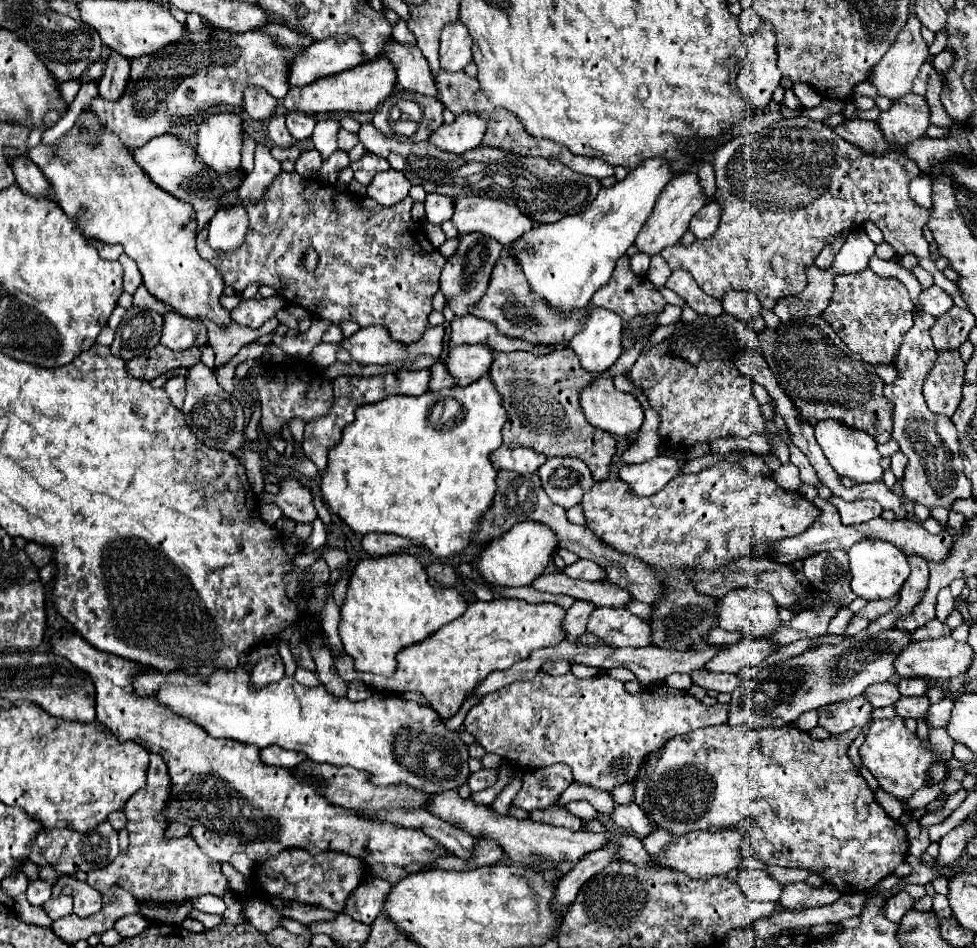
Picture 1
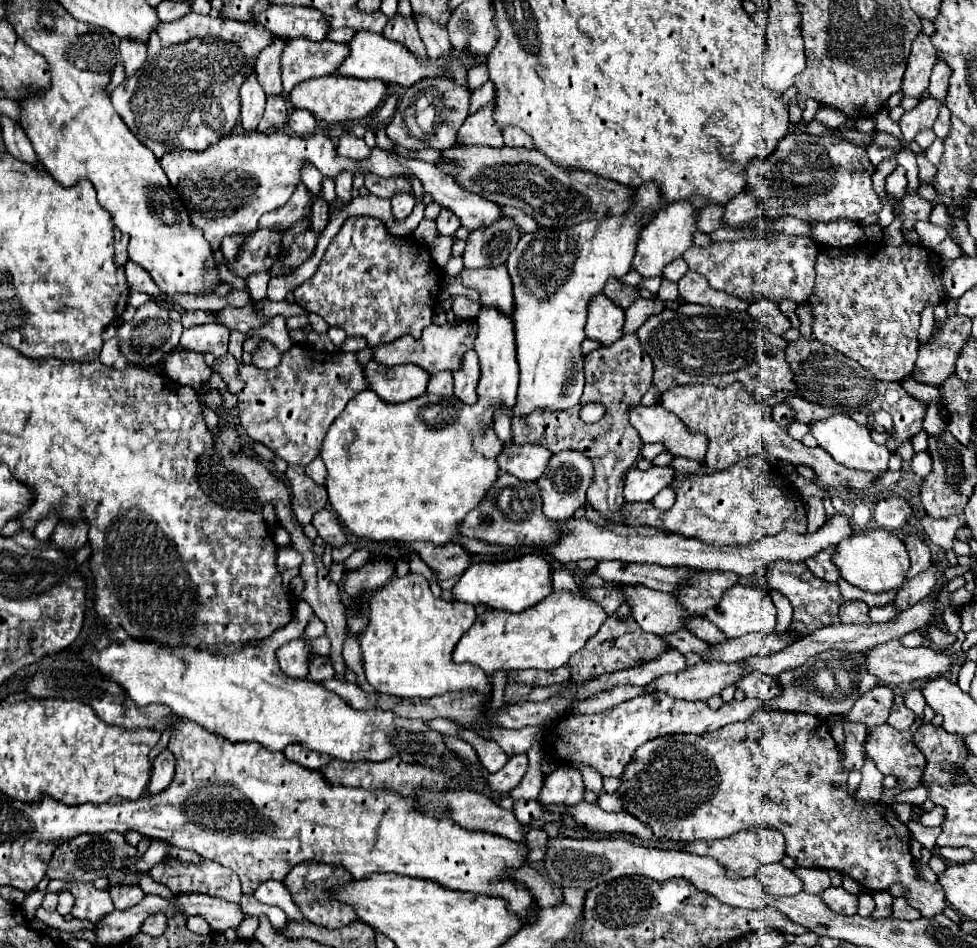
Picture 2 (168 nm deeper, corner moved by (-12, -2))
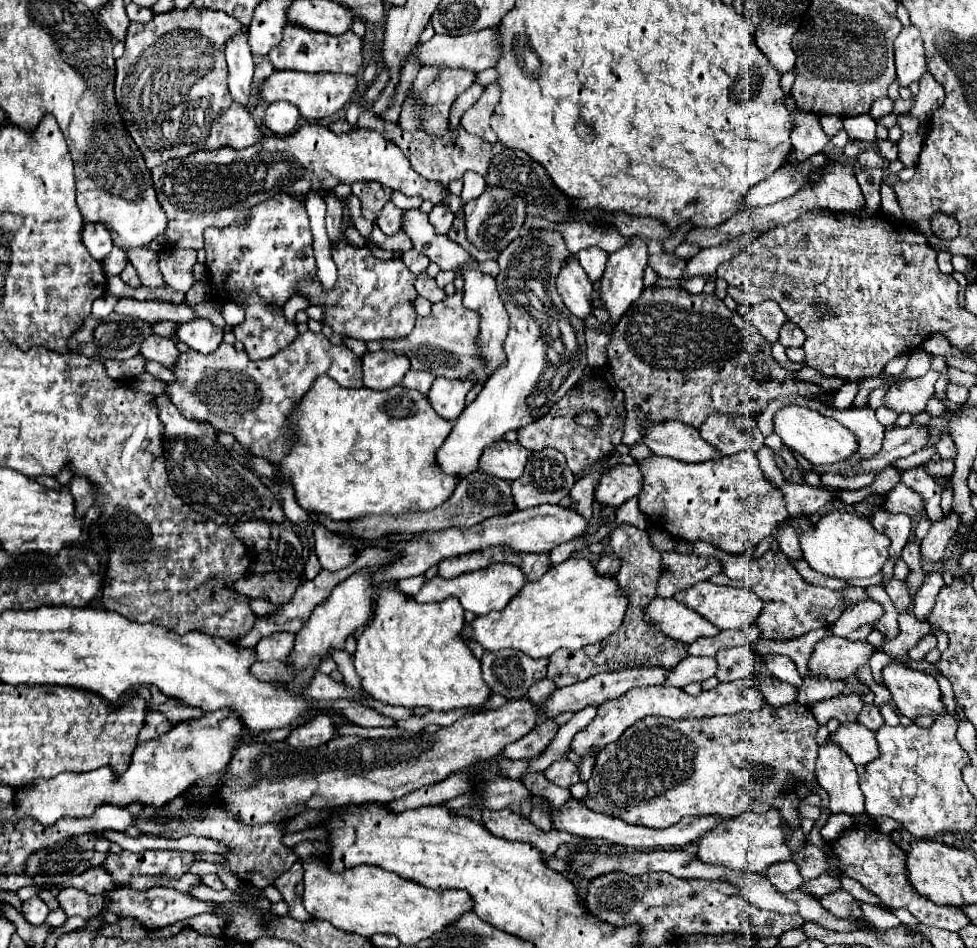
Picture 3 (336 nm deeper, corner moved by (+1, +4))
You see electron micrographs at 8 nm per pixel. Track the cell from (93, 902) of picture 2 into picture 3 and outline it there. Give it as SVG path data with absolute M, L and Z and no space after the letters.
M63 888L57 898L67 916L83 916L87 920L97 916L105 906L103 896L93 896L77 888Z

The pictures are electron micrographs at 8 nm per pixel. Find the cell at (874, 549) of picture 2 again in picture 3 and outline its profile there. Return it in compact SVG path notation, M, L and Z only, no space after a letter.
M831 510L823 514L815 522L813 532L799 534L799 546L805 562L813 570L843 580L857 576L873 576L881 572L889 556L889 538L877 532L867 518L861 518L847 510Z

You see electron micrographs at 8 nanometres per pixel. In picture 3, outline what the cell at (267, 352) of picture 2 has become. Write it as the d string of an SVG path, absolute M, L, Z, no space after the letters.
M277 194L277 196L273 196L273 198L269 198L269 200L261 202L261 204L255 204L255 206L249 210L243 228L207 228L207 230L205 230L207 270L209 270L209 274L211 274L211 276L209 276L209 288L215 290L215 292L211 292L211 298L215 298L215 300L223 298L223 300L229 300L229 302L235 302L235 304L245 306L245 320L235 328L235 334L237 334L237 340L241 340L241 342L245 344L245 352L249 354L251 360L271 358L273 354L285 350L285 348L287 348L287 346L289 346L289 344L299 336L299 332L297 332L297 324L295 324L295 322L287 322L285 316L283 316L283 312L275 312L273 308L275 308L275 306L281 306L281 308L283 308L283 304L285 304L291 296L297 294L297 284L299 284L299 282L303 282L303 280L313 280L313 278L315 278L315 274L317 274L317 266L315 266L313 246L311 246L311 242L313 242L313 238L311 238L311 228L309 228L309 218L307 218L305 206L303 206L301 202L297 202L291 194Z

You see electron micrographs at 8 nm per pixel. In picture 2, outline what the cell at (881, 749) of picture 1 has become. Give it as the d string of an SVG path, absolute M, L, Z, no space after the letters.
M882 724L874 728L874 734L870 734L868 742L866 742L866 752L868 756L876 762L876 768L884 774L884 776L894 776L898 782L898 790L912 790L918 788L922 782L922 774L926 768L926 758L922 756L922 752L918 750L918 746L914 744L914 734L916 726L910 726L908 730L896 730L890 724Z

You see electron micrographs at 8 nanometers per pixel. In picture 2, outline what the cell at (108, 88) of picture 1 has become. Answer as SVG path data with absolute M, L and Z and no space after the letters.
M122 40L120 42L120 56L122 56L122 64L124 64L124 72L126 78L132 76L132 72L136 72L144 62L146 62L146 44L132 44Z

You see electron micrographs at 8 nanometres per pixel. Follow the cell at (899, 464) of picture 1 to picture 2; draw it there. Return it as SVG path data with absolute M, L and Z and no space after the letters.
M918 452L912 456L910 460L910 470L918 476L918 478L924 478L930 470L932 470L932 460L928 458L926 452Z

